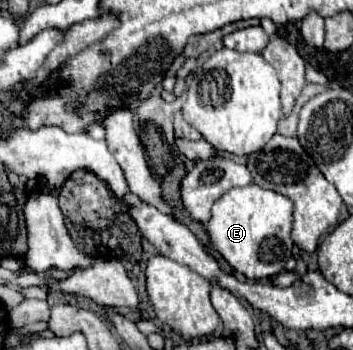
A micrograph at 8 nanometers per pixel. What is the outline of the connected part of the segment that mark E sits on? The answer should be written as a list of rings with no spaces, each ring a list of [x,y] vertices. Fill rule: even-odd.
[[[254,182],[244,188],[232,188],[212,206],[212,218],[206,230],[216,250],[236,272],[256,282],[276,278],[284,270],[286,258],[292,256],[292,202]]]

